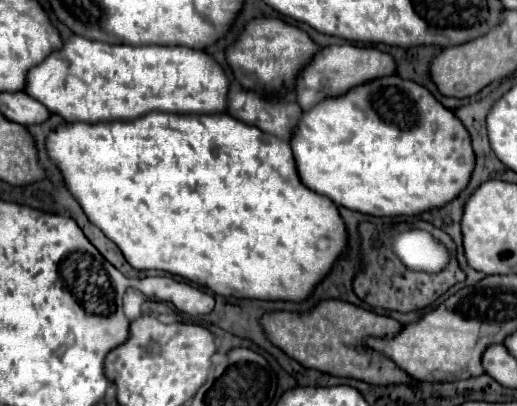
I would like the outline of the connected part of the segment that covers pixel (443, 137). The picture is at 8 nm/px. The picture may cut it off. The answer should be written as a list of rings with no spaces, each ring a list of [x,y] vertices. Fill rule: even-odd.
[[[398,74],[368,80],[364,84],[358,84],[354,88],[350,88],[348,94],[342,94],[342,96],[336,96],[336,98],[324,98],[314,108],[302,112],[298,124],[294,126],[290,146],[292,146],[294,160],[296,160],[298,176],[300,176],[304,186],[308,186],[310,190],[314,190],[314,192],[318,192],[322,196],[328,196],[336,206],[344,206],[348,210],[356,210],[356,212],[370,214],[370,216],[414,216],[418,212],[444,206],[454,196],[458,196],[458,192],[468,184],[470,172],[474,168],[470,136],[468,136],[466,128],[462,126],[462,122],[448,108],[444,108],[424,86],[420,86],[420,84],[416,84],[412,80],[404,80]]]

